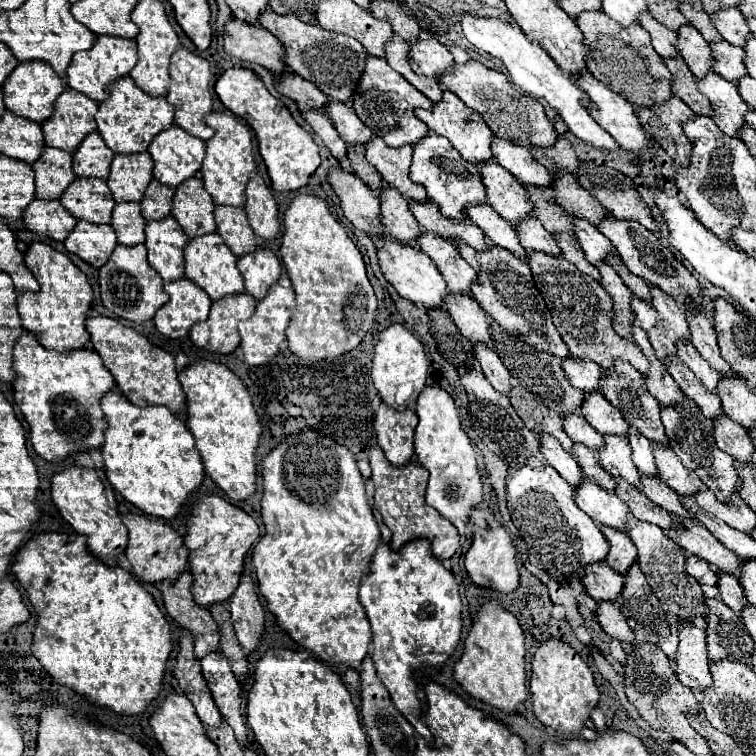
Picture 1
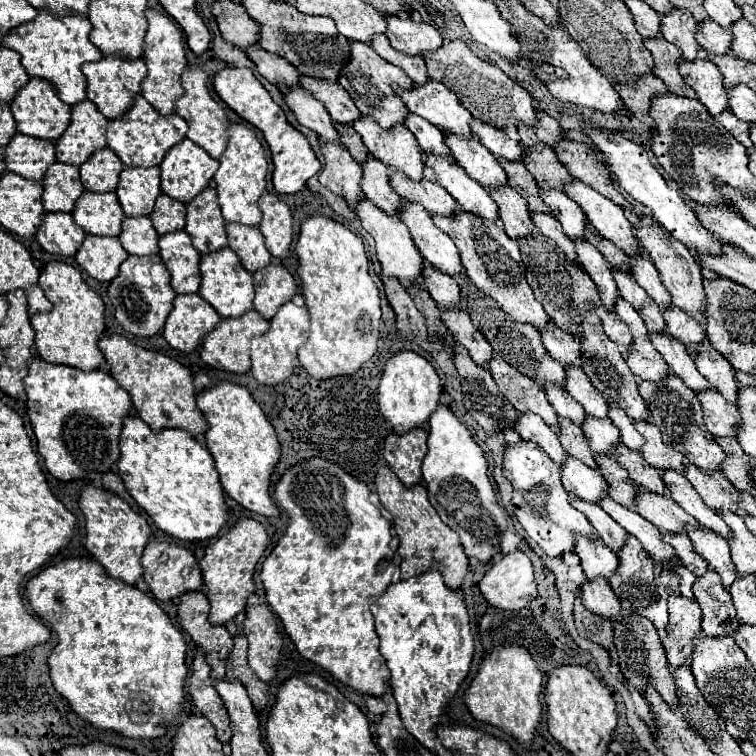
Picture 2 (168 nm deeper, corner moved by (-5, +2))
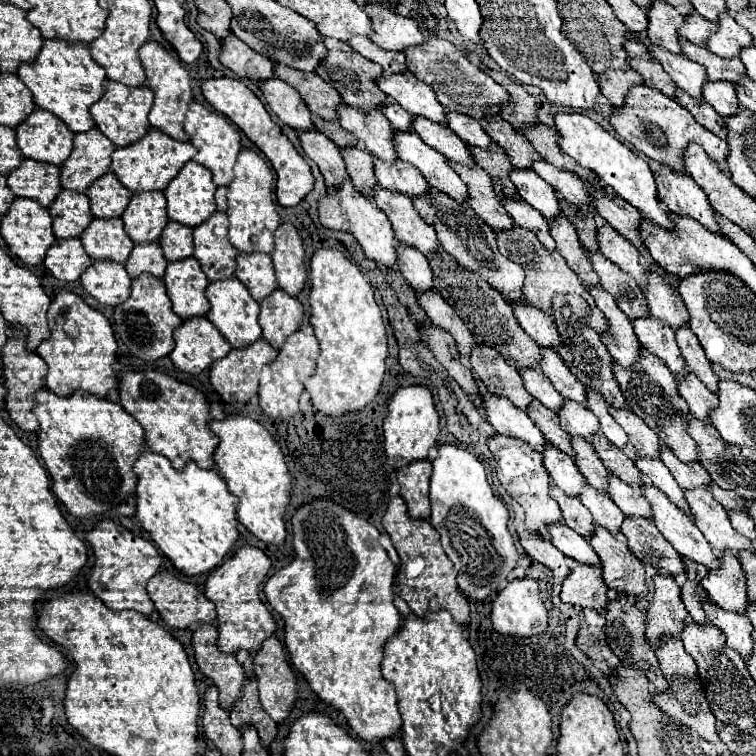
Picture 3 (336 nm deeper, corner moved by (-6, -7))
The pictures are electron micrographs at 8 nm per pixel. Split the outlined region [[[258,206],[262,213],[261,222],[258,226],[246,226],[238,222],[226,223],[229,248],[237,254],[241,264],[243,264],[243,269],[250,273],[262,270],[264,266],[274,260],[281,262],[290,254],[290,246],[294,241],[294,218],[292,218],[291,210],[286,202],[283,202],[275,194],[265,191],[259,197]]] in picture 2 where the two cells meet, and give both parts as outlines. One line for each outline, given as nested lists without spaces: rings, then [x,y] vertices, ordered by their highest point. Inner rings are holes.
[[[268,191],[260,195],[258,206],[262,213],[258,228],[264,236],[265,247],[275,260],[281,262],[290,254],[290,246],[294,241],[291,210],[286,202]]]
[[[238,222],[226,223],[227,243],[237,254],[247,272],[255,273],[274,261],[265,247],[265,240],[258,226],[246,226]]]

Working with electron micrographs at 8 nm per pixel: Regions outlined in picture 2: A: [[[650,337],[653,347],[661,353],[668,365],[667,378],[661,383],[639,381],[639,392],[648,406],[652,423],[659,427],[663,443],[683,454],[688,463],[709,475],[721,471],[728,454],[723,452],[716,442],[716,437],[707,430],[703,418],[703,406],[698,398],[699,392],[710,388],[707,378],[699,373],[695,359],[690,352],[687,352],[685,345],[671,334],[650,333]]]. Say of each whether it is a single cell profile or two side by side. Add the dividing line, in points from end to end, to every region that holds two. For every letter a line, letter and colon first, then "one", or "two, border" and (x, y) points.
A: two, border (668, 369), (683, 382), (697, 395)

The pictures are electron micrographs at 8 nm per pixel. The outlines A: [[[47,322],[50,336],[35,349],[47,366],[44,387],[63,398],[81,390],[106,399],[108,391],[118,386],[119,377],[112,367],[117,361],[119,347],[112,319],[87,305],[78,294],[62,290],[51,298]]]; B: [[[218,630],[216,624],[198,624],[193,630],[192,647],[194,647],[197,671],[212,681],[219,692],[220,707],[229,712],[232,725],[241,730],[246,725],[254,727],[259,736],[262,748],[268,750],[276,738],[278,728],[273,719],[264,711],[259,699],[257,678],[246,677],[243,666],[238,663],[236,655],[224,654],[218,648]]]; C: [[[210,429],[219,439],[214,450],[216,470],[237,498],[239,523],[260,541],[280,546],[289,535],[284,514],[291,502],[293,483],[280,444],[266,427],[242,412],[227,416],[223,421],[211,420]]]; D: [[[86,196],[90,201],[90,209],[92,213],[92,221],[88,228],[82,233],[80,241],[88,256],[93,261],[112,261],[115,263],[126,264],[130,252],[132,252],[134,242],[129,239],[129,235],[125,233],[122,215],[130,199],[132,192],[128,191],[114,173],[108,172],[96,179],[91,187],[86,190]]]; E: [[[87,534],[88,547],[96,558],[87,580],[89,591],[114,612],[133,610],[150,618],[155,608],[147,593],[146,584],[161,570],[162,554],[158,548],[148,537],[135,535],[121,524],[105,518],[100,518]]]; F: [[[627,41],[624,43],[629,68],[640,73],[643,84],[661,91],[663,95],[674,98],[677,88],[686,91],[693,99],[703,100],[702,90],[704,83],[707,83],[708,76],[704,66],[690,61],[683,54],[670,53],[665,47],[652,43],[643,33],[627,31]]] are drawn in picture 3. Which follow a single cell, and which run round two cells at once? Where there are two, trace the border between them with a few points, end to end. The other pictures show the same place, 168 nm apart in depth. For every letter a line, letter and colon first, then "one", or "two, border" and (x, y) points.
A: one
B: two, border (248, 677), (242, 683), (242, 694), (233, 703), (229, 711)
C: one
D: two, border (93, 218), (107, 218), (120, 218)
E: one
F: two, border (627, 39), (631, 38), (638, 41), (659, 63), (677, 87)

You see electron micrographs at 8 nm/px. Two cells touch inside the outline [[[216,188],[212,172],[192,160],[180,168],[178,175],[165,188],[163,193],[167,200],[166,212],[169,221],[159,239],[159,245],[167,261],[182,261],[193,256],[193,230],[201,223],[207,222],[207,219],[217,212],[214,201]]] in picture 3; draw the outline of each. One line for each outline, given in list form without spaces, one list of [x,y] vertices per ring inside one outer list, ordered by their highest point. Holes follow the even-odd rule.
[[[188,161],[163,192],[169,220],[192,230],[207,222],[217,212],[214,201],[216,188],[209,169]]]
[[[169,220],[159,239],[159,245],[164,258],[169,262],[190,258],[194,251],[193,230]]]

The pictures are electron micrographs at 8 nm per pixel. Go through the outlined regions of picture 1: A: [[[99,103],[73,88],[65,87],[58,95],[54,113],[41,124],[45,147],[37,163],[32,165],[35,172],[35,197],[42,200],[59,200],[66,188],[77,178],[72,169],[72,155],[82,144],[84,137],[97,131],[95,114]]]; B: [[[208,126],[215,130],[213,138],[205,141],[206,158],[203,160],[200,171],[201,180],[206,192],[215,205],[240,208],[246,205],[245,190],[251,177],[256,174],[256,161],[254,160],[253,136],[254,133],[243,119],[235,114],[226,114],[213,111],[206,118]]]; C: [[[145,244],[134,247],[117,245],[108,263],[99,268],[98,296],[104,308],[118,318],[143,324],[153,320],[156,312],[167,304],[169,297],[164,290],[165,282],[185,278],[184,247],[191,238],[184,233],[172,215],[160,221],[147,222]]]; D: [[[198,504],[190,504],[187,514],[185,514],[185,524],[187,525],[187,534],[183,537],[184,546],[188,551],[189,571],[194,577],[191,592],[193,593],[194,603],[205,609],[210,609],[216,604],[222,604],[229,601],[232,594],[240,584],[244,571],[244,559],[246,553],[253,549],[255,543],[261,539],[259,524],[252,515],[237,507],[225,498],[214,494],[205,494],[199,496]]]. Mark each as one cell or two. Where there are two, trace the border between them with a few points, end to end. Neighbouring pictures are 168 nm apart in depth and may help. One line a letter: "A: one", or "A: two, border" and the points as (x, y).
A: two, border (45, 147), (61, 148), (71, 155)
B: one
C: two, border (145, 244), (149, 265), (165, 281)
D: one

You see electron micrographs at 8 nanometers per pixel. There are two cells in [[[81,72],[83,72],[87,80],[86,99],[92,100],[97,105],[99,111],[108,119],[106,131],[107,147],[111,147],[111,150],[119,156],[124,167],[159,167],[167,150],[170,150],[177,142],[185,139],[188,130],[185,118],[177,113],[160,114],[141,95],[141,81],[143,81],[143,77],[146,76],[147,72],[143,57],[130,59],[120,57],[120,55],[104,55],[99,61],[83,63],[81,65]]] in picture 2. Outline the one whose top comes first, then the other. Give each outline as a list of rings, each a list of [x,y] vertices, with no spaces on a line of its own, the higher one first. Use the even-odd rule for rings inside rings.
[[[104,55],[99,61],[85,62],[81,72],[87,80],[86,99],[92,100],[108,120],[119,118],[131,107],[135,95],[141,92],[141,81],[146,76],[147,67],[143,57],[130,59],[120,55]]]
[[[140,94],[135,95],[131,107],[119,118],[108,120],[106,131],[107,147],[119,156],[124,167],[158,166],[174,144],[185,139],[188,130],[185,118],[177,113],[160,114]]]

